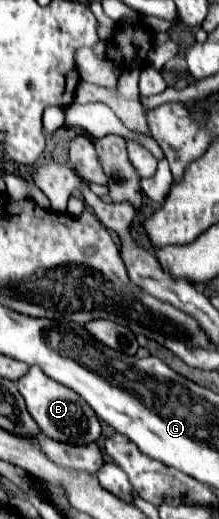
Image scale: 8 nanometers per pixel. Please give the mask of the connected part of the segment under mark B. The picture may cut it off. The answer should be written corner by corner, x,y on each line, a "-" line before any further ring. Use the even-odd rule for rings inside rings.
31,366
29,372
21,376
21,380
17,380
17,388
27,402
29,414
35,418
45,436
67,444
87,444
95,442
101,436
101,424
93,408
89,408
89,404
85,404
85,400
81,400
77,392
51,380
37,366

